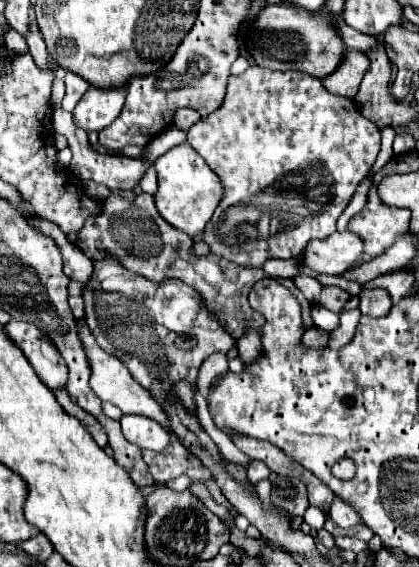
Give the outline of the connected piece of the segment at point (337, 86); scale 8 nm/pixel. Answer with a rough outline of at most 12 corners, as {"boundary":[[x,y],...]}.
{"boundary":[[347,51],[323,79],[327,91],[353,99],[371,61]]}

